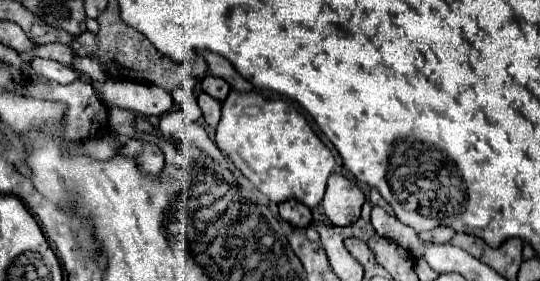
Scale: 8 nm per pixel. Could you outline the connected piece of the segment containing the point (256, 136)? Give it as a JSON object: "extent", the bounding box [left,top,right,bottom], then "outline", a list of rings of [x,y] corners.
{"extent":[216,91,334,207],"outline":[[[230,91],[222,103],[222,119],[216,127],[216,145],[226,153],[250,183],[274,203],[296,199],[316,207],[334,169],[332,151],[312,131],[306,117],[284,99],[264,99],[260,93]]]}

